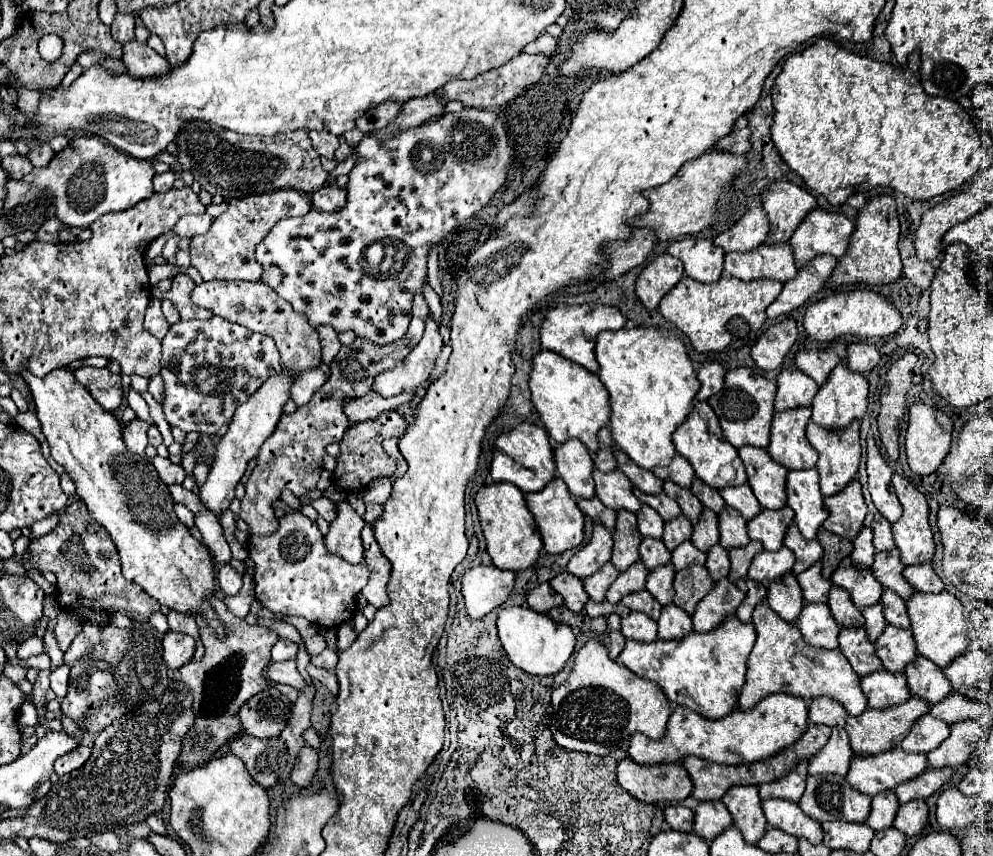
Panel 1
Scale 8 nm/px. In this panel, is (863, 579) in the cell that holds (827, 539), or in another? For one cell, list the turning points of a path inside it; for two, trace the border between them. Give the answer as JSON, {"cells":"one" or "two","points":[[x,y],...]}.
{"cells":"two","points":[[831,579],[832,573],[834,573],[834,571],[838,568],[838,565],[842,562],[842,559],[849,557]]}

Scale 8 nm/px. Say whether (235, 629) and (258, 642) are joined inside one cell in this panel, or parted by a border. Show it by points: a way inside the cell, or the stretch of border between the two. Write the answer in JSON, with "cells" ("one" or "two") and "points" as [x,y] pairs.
{"cells":"one","points":[[247,632]]}

